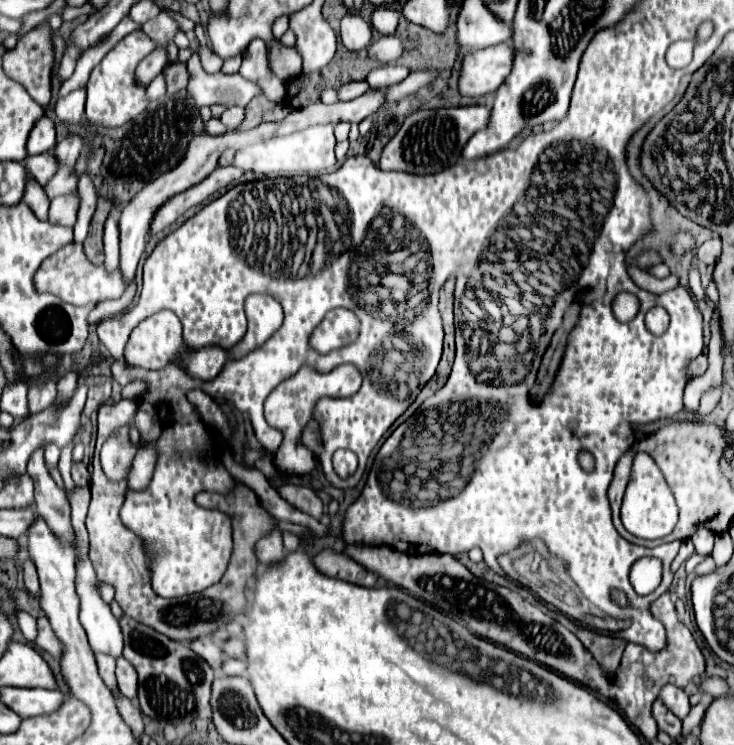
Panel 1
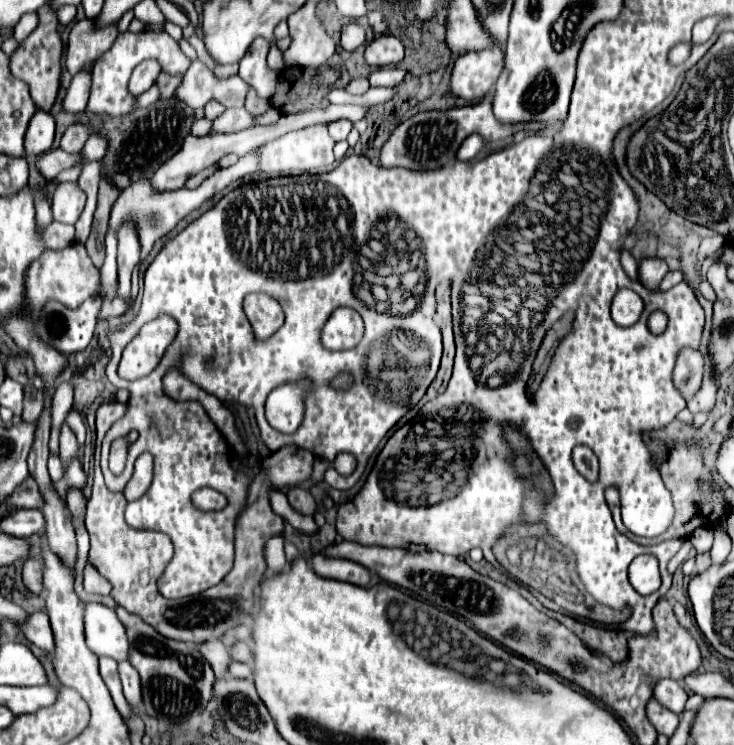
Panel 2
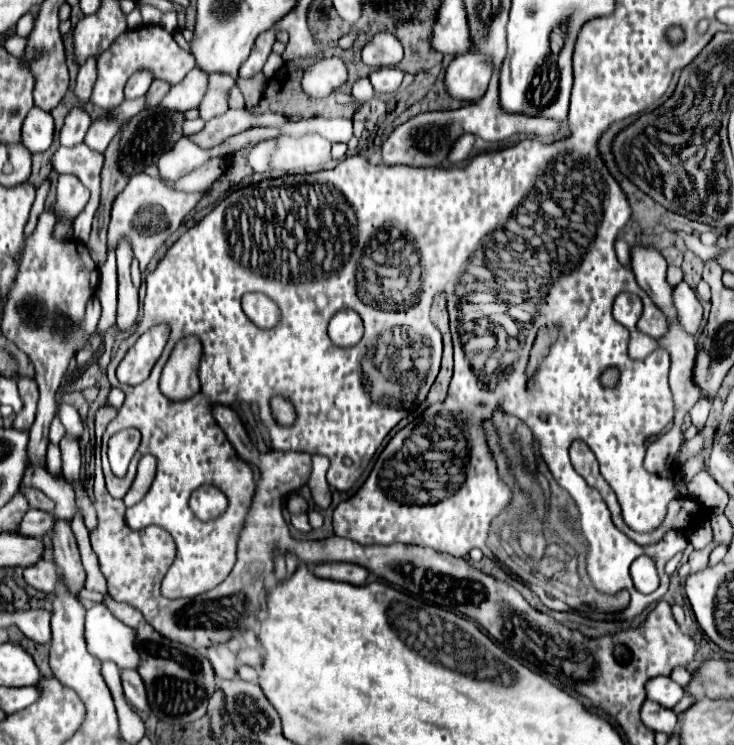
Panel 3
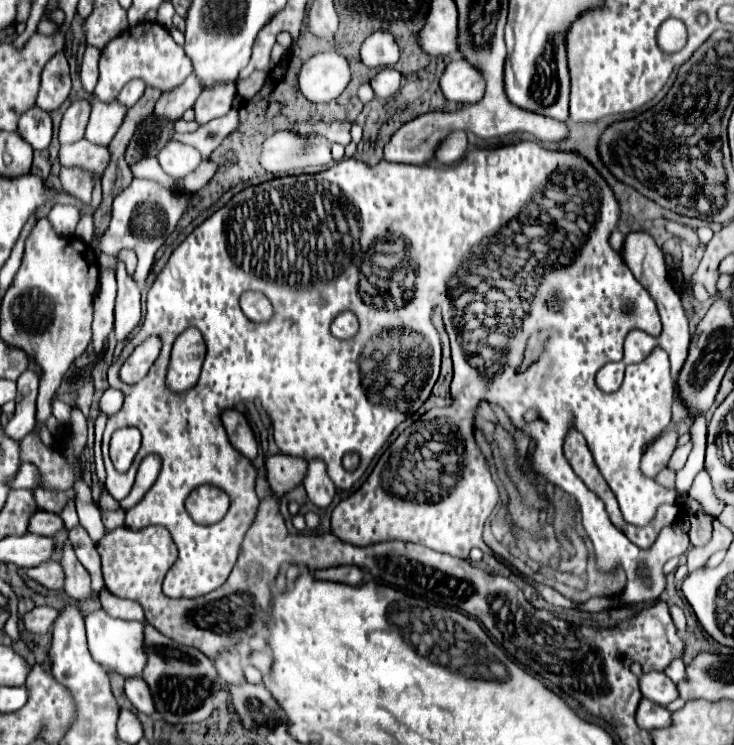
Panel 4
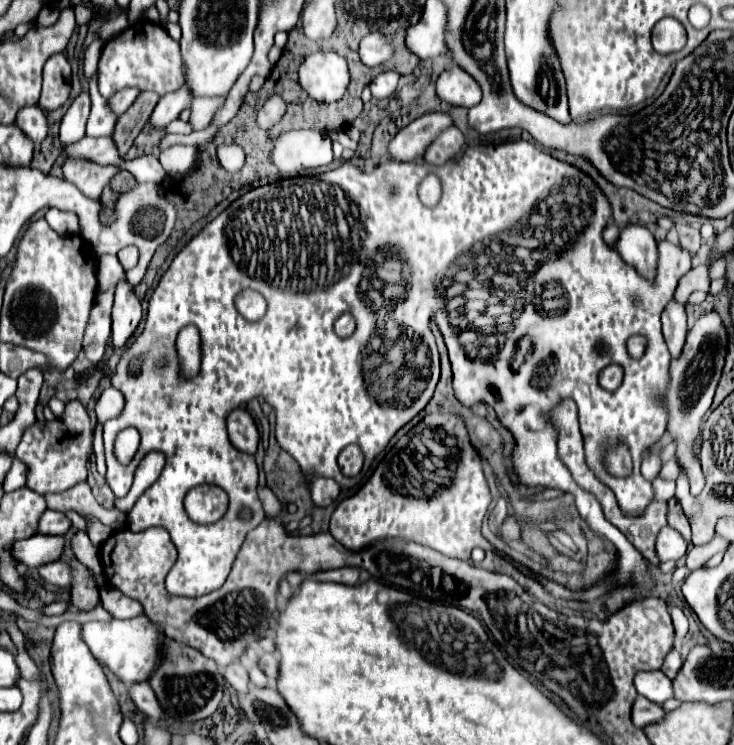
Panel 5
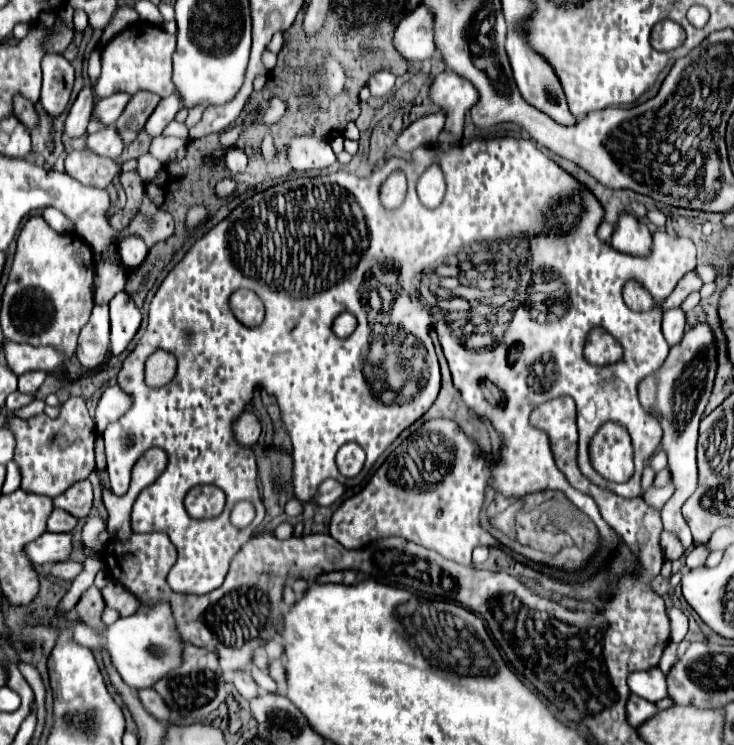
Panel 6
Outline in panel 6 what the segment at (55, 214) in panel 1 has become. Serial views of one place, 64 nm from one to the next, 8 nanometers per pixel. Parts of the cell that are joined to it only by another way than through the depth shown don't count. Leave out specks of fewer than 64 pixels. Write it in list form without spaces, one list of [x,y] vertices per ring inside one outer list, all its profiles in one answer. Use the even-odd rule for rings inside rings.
[[[88,148],[72,150],[66,158],[66,172],[86,186],[108,188],[108,184],[116,176],[116,172],[134,172],[135,169],[136,159],[131,159],[121,166],[114,160],[104,160],[102,156],[88,152]]]

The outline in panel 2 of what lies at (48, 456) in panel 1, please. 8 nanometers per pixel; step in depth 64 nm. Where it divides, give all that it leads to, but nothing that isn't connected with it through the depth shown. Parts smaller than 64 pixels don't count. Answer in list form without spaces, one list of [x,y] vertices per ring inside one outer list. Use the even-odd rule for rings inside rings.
[[[69,382],[62,383],[52,395],[52,422],[48,444],[51,453],[59,453],[60,429],[73,403],[74,390],[72,386]]]

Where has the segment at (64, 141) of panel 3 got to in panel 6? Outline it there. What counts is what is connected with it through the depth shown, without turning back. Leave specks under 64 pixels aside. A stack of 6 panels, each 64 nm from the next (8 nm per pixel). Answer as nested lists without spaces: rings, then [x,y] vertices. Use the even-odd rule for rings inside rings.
[[[84,86],[78,94],[78,98],[74,100],[68,118],[66,118],[66,134],[72,138],[78,138],[86,132],[88,120],[90,120],[90,112],[94,106],[94,92],[90,86]]]

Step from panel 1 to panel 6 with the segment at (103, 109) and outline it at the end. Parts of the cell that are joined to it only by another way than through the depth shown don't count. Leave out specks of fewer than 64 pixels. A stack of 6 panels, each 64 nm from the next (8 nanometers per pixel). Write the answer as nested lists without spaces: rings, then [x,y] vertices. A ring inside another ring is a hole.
[[[138,20],[126,30],[116,34],[106,48],[102,50],[102,72],[94,84],[94,94],[98,98],[112,96],[116,92],[136,94],[138,90],[150,90],[160,98],[166,98],[174,92],[172,84],[172,54],[176,48],[176,38],[154,26],[150,22]]]

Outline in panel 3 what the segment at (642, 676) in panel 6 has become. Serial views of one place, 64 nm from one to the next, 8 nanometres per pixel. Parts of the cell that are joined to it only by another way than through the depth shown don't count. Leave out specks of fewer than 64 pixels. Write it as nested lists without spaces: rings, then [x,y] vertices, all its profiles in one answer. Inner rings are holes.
[[[654,676],[646,684],[646,698],[662,704],[664,708],[672,708],[684,696],[682,686],[678,686],[668,676]]]

